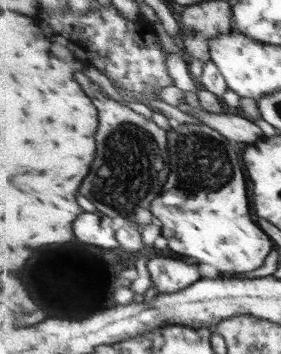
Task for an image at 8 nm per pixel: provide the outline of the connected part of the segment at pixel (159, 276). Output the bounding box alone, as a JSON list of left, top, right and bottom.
[147,253,201,293]

